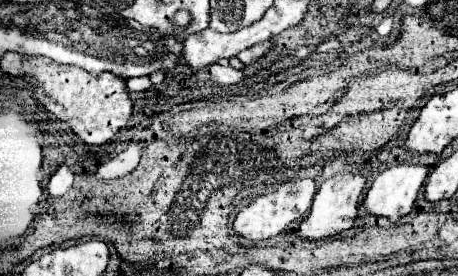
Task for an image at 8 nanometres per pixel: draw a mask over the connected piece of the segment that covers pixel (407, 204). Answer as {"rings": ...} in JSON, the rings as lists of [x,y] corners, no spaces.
{"rings":[[[394,165],[380,173],[366,193],[364,209],[374,217],[388,217],[396,223],[414,207],[416,195],[428,175],[428,167]]]}

